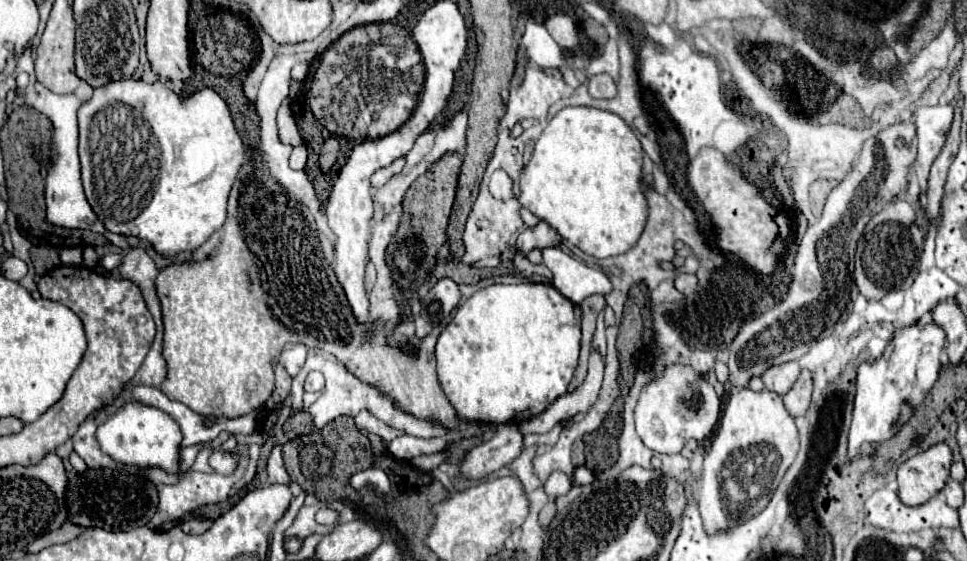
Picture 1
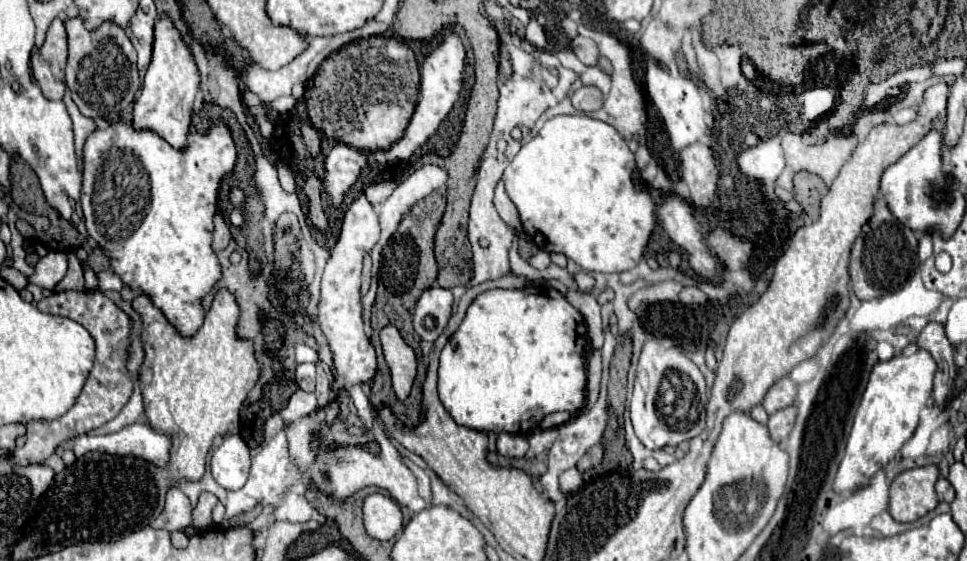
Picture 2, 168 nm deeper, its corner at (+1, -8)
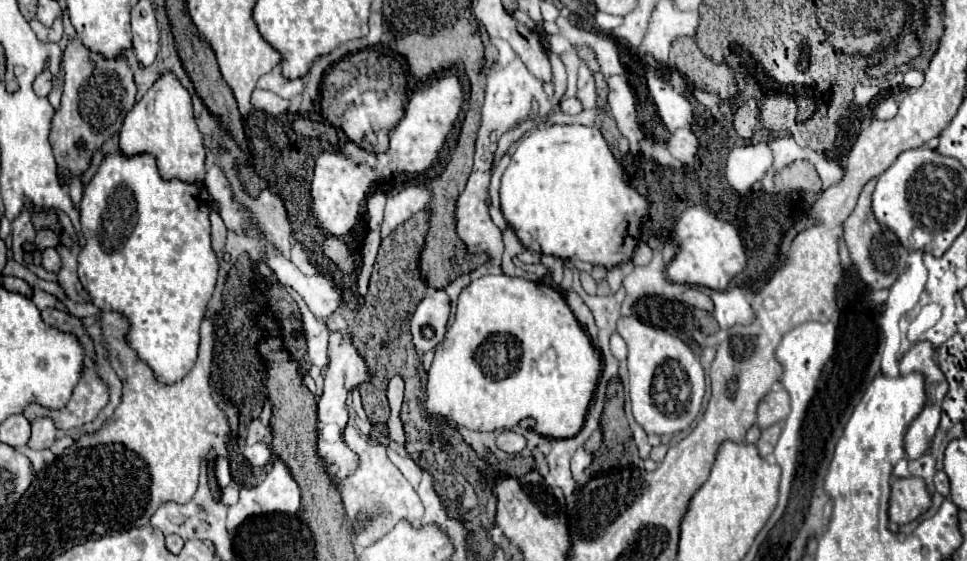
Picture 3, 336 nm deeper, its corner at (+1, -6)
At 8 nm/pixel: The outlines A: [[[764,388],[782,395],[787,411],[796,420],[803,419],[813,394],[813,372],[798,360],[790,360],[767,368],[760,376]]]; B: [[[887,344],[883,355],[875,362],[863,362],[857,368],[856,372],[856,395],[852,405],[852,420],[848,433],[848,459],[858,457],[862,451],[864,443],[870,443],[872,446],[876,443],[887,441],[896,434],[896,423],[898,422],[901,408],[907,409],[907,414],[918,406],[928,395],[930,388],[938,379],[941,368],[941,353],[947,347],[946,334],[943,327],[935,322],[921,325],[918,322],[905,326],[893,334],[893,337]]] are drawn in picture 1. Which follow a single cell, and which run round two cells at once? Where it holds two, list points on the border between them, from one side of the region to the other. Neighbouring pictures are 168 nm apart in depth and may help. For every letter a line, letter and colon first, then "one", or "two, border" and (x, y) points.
A: two, border (802, 366), (794, 383), (782, 395)
B: one

